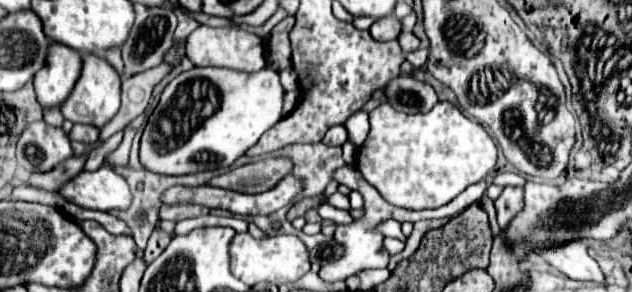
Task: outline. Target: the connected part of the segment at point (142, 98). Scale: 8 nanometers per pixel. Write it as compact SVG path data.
M161 63L153 69L135 73L129 79L125 79L123 89L121 89L121 109L119 109L117 117L113 117L113 121L109 121L109 125L105 125L105 129L101 129L101 139L107 139L107 137L115 135L117 131L123 131L135 117L139 117L149 105L153 87L169 71L171 71L171 65Z

